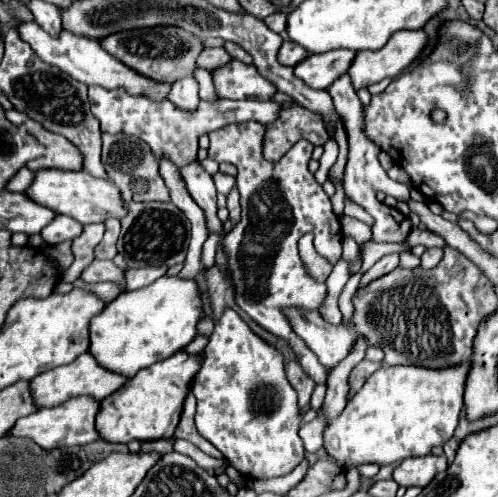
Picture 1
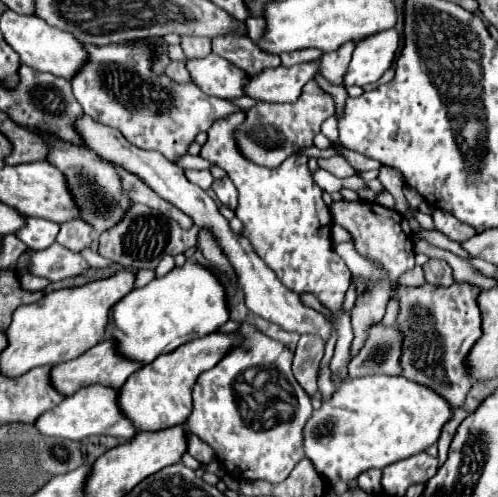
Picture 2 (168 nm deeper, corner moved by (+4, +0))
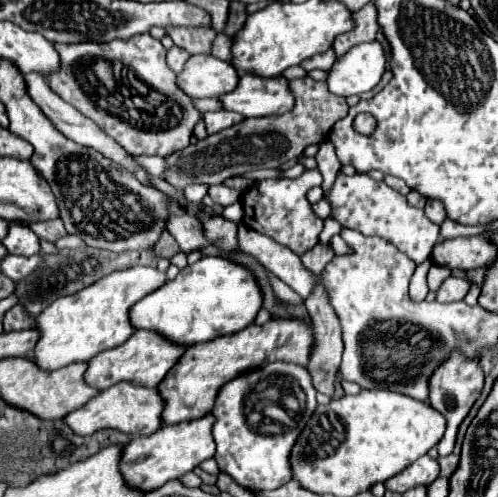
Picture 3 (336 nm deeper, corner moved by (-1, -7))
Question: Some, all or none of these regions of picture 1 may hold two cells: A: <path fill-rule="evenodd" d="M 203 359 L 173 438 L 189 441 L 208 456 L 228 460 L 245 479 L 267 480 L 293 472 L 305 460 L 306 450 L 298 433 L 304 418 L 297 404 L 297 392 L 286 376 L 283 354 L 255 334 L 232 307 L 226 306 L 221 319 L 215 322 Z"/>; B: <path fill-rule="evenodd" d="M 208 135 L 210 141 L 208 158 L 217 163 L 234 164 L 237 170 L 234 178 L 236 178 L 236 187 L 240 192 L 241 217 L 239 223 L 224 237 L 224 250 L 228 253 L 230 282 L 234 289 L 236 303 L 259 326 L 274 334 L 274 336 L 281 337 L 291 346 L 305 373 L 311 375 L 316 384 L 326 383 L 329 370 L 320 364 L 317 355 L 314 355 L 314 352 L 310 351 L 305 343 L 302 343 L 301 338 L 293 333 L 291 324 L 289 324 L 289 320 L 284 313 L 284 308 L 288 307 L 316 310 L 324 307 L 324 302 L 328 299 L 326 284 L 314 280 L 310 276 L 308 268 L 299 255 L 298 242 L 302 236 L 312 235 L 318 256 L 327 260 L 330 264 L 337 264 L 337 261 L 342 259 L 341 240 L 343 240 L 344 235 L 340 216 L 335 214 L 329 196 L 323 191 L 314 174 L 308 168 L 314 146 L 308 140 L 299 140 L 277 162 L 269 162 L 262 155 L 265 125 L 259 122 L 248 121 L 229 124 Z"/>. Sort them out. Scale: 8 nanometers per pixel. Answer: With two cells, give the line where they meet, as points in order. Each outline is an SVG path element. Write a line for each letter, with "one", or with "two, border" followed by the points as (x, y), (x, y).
A: two, border (190, 392), (195, 400), (193, 425), (198, 433), (223, 457)
B: one

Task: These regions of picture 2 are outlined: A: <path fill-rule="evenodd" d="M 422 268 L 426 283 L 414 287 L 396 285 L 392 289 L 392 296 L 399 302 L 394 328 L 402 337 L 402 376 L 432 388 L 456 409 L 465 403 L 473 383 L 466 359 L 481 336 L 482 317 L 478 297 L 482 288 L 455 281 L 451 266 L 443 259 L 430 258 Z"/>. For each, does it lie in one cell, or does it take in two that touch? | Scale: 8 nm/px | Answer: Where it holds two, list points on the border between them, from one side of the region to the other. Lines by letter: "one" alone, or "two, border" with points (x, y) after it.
A: two, border (456, 281), (447, 286), (426, 283)

